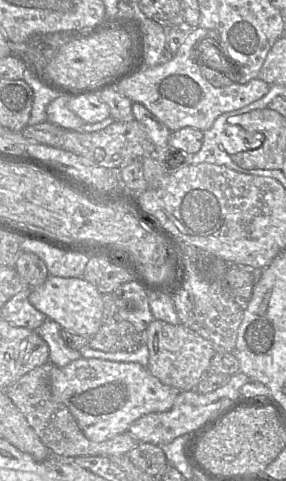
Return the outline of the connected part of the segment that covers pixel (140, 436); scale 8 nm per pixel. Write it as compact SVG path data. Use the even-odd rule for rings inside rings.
M238 372L232 375L227 384L217 390L201 394L196 390L179 392L173 407L166 412L146 414L134 421L128 432L139 442L154 445L164 445L171 443L179 436L188 434L190 431L199 427L209 416L217 410L226 407L241 395L241 387L250 381L244 373Z

